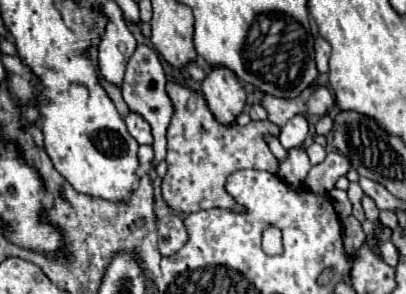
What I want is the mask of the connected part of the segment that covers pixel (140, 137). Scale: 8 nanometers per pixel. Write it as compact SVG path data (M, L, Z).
M129 112L123 120L125 120L125 126L127 126L129 134L131 134L139 144L151 144L151 142L153 142L149 122L147 122L143 116L137 116L135 112Z

